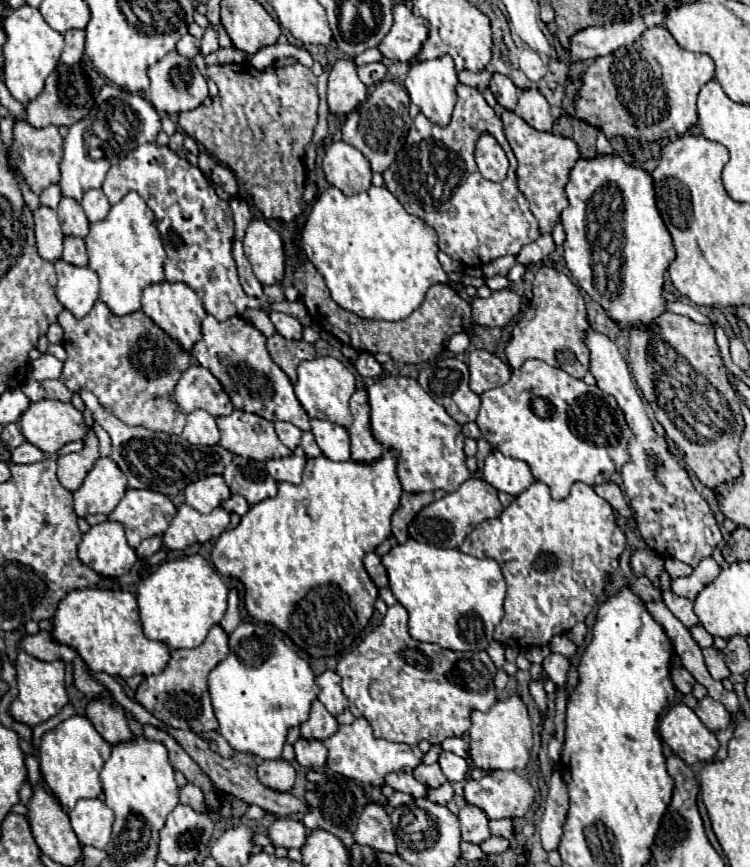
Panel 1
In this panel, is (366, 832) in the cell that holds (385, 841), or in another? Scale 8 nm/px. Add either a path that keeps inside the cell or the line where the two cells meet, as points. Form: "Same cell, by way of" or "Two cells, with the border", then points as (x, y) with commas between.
Same cell, by way of (380, 833)

